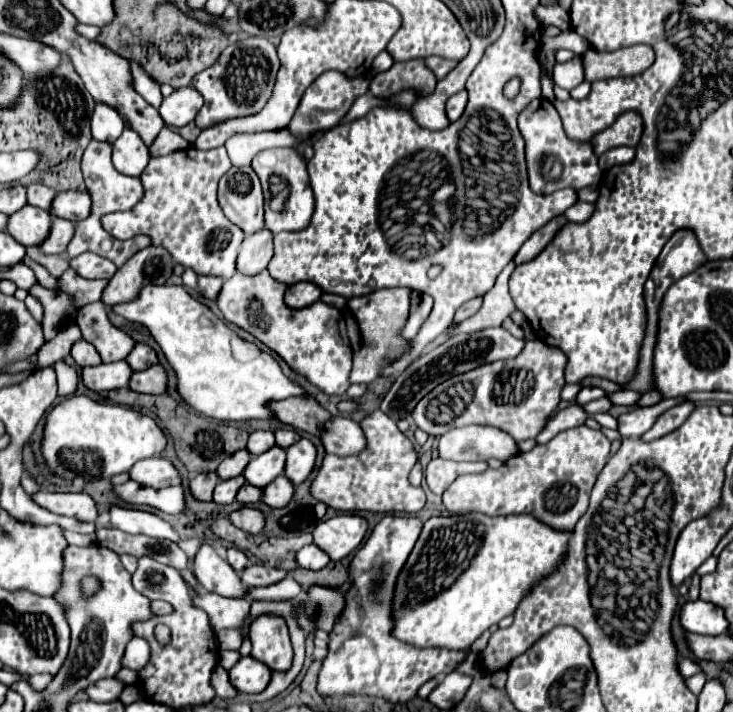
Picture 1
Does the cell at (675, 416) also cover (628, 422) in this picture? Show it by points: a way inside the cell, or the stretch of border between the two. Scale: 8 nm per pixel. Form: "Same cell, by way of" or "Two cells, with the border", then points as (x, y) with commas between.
Two cells, with the border (640, 439), (643, 433), (646, 433), (653, 427), (661, 413), (671, 409), (671, 407), (684, 403), (686, 400)

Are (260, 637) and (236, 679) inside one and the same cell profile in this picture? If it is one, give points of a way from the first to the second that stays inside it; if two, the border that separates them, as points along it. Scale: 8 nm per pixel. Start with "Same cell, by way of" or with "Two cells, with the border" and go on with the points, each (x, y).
Two cells, with the border (251, 654), (255, 659), (258, 659), (259, 661), (265, 663), (266, 666), (269, 666), (270, 670), (272, 670), (273, 673)

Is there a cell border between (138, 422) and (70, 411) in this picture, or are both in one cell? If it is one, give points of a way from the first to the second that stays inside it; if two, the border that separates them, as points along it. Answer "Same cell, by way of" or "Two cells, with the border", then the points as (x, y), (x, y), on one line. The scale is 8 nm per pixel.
Same cell, by way of (104, 408)

